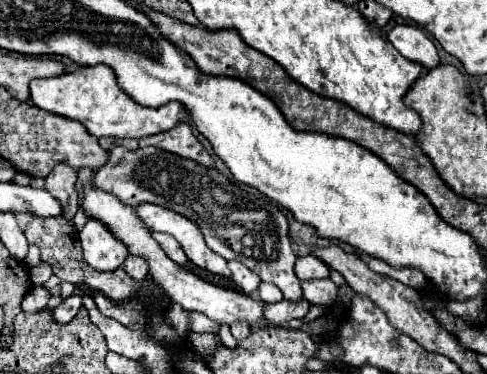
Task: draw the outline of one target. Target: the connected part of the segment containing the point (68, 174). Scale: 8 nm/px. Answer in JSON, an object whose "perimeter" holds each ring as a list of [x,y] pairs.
{"perimeter":[[[58,164],[52,174],[46,178],[46,190],[60,202],[60,206],[64,206],[64,218],[68,222],[72,222],[74,214],[78,212],[78,194],[74,192],[74,182],[76,182],[76,170],[66,166],[66,164]]]}

